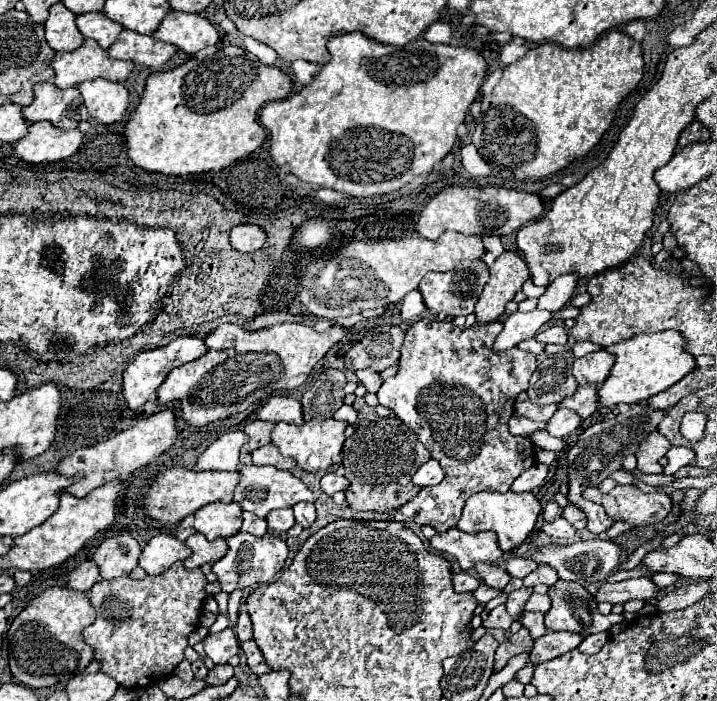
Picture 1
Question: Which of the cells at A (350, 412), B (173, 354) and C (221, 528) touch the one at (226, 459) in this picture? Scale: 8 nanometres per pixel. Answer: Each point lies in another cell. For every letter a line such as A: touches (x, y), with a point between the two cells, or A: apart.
A: apart
B: apart
C: apart

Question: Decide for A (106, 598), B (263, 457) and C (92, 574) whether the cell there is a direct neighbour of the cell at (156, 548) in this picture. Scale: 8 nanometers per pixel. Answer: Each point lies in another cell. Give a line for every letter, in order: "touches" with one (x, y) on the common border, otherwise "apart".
A: touches (166, 569)
B: apart
C: apart

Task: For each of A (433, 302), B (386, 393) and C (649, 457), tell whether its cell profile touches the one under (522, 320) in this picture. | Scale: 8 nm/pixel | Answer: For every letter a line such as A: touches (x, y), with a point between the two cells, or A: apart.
A: apart
B: touches (496, 337)
C: apart

